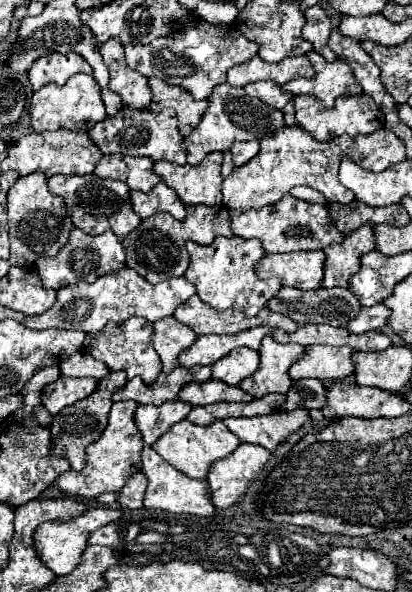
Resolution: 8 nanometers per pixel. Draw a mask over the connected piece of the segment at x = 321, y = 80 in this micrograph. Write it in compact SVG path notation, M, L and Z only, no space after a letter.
M315 51L307 53L307 57L315 67L315 75L311 79L293 79L283 85L283 91L289 91L293 95L311 95L325 107L333 107L333 99L339 95L361 93L361 87L355 81L345 59L329 63Z

